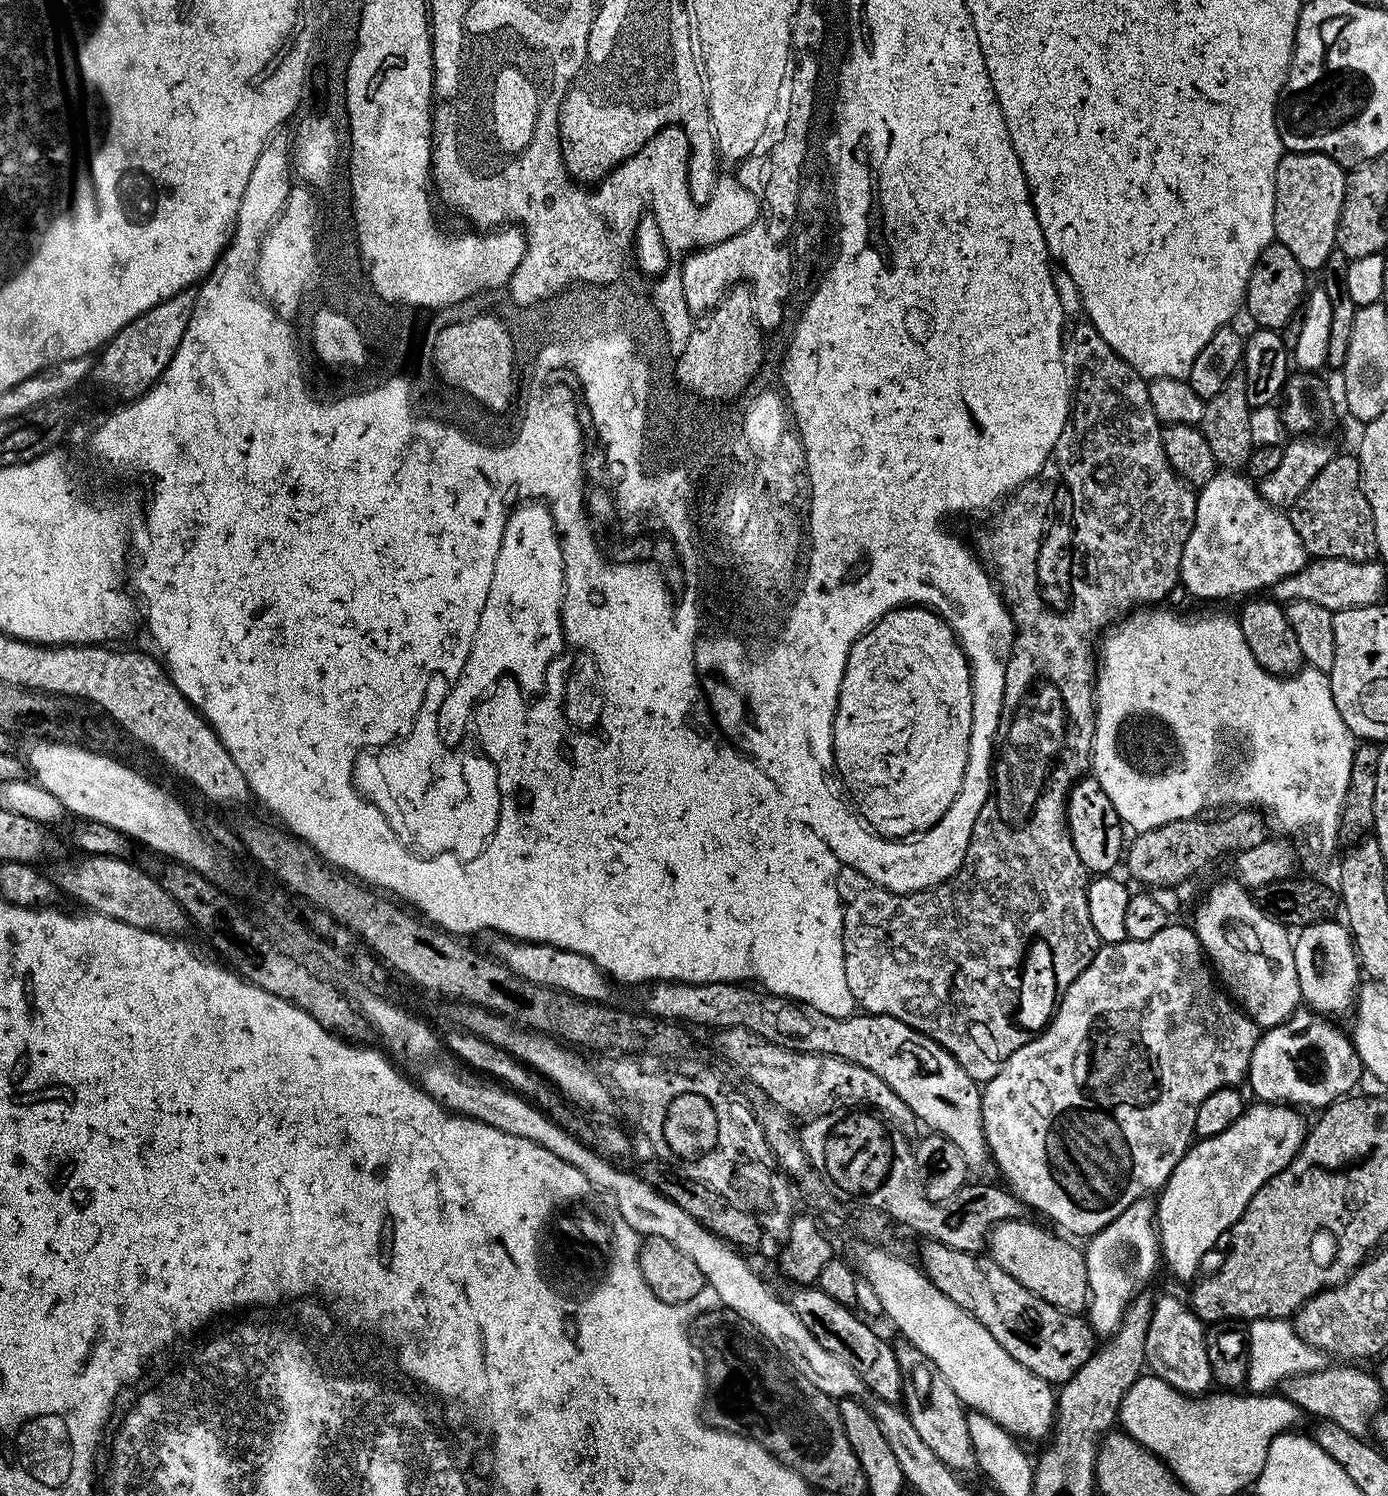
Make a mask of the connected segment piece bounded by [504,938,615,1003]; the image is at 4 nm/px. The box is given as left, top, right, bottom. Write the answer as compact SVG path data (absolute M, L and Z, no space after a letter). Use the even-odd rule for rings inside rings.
M507 939L504 961L507 968L519 979L551 986L578 998L592 1002L609 1003L615 987L609 982L604 972L592 959L576 951L562 950L548 944L532 943L529 940ZM614 989L614 990L613 990Z

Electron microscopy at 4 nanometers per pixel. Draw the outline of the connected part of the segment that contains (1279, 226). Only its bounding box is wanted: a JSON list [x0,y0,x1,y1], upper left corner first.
[1274,152,1346,273]

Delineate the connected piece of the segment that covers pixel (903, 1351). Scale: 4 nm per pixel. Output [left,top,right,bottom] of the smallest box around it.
[894,1341,977,1472]

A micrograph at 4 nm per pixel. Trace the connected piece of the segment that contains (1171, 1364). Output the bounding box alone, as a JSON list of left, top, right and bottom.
[1144,1294,1213,1396]

